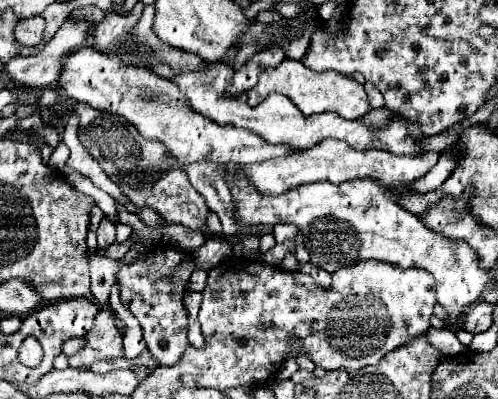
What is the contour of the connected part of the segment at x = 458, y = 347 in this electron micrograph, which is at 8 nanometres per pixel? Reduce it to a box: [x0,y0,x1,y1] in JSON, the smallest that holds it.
[426,327,468,355]

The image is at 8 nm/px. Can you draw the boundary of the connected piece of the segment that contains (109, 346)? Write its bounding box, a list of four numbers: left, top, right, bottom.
[70,307,122,369]

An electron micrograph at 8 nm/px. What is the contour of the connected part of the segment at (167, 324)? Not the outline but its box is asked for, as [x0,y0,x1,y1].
[116,247,194,365]

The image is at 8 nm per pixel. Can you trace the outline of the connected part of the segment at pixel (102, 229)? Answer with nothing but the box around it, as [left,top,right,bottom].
[96,219,116,249]

